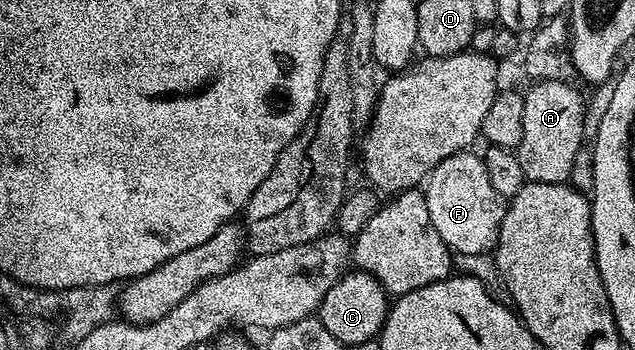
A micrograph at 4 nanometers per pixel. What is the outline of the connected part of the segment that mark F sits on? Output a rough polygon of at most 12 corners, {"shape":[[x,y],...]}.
{"shape":[[482,158],[425,179],[433,229],[455,255],[494,252],[508,200]]}

